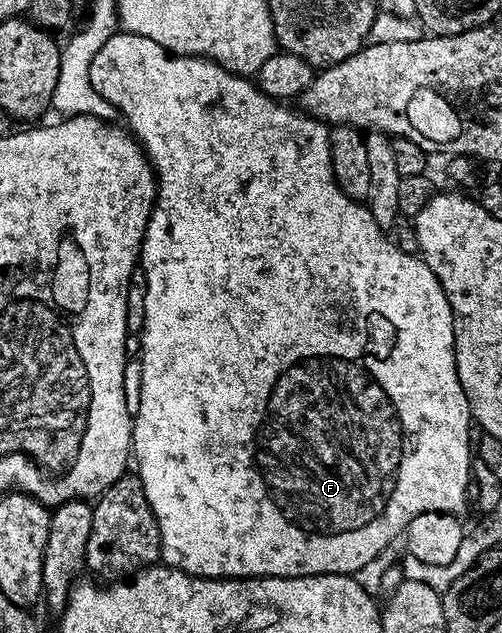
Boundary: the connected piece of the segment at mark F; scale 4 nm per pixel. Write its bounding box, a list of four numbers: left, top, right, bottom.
[90,32,474,578]

